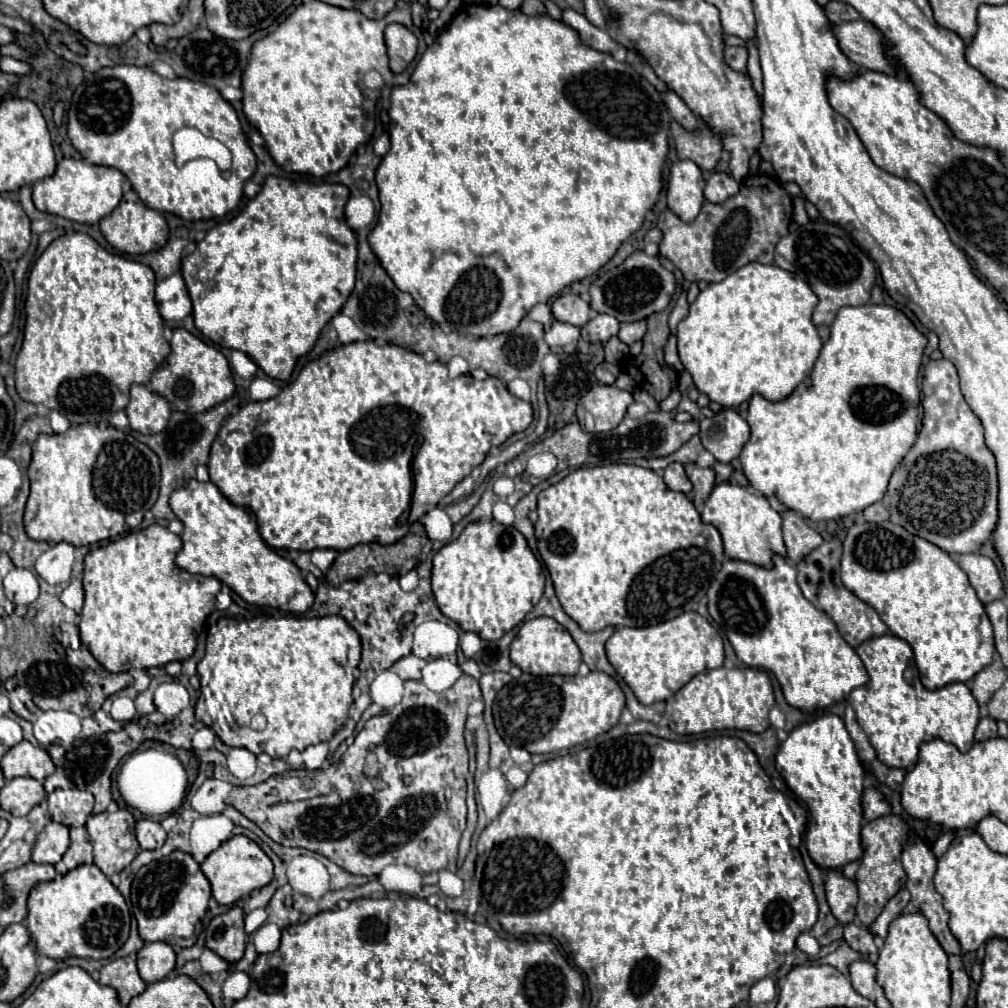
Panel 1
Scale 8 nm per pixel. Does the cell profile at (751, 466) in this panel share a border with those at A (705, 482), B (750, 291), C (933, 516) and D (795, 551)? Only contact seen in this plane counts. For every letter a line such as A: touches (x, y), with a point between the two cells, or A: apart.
A: apart
B: touches (795, 386)
C: touches (898, 465)
D: touches (798, 513)

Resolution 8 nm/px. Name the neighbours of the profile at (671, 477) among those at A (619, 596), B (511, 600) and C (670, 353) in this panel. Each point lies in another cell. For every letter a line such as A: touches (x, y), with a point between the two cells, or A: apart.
A: touches (669, 487)
B: apart
C: apart

